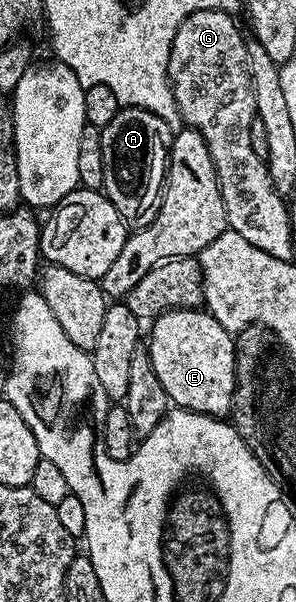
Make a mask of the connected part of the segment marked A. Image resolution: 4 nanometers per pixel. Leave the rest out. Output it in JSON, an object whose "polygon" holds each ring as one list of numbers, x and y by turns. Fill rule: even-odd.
{"polygon":[[127,105,119,108,116,119,102,128,104,183,101,192,120,211,131,230,143,229,156,219,158,204,166,183,166,165,170,162,172,126,160,115]]}

